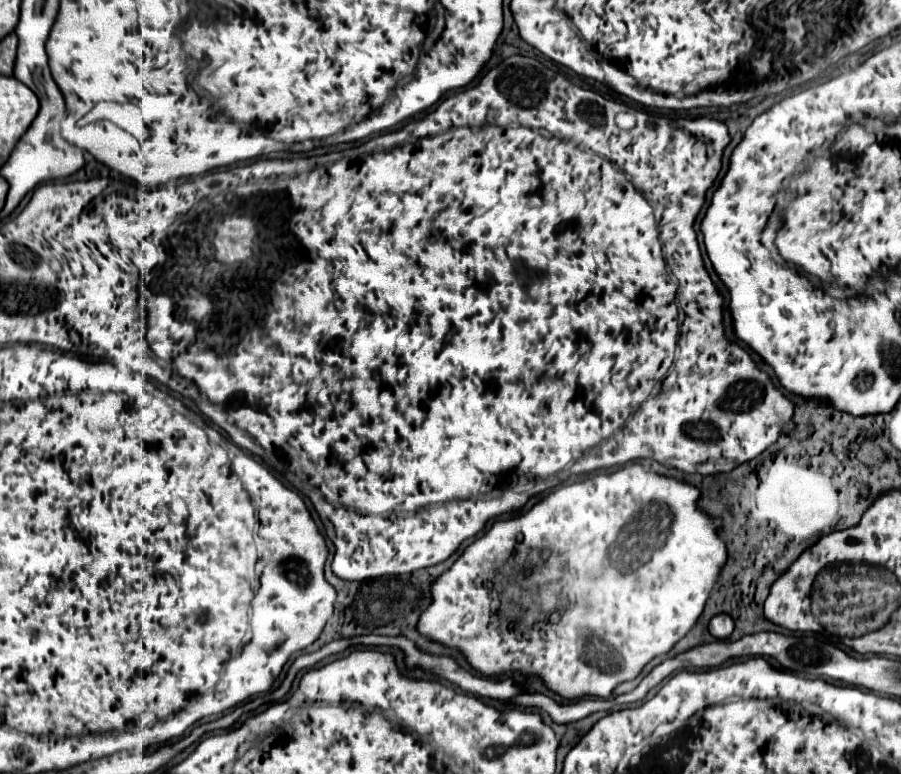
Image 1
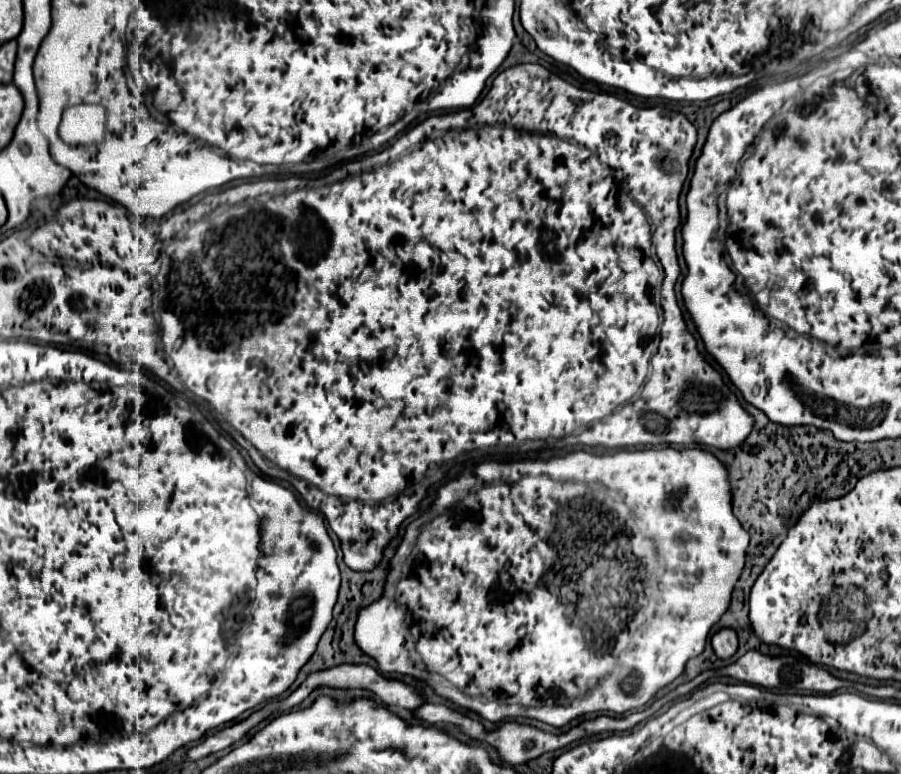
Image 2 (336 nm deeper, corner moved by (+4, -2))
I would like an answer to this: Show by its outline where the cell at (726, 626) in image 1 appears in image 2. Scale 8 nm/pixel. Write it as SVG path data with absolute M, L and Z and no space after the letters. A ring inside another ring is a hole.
M722 628L718 630L714 636L712 636L712 648L716 652L718 658L726 660L730 658L736 648L738 648L738 638L736 638L736 632L732 628Z

